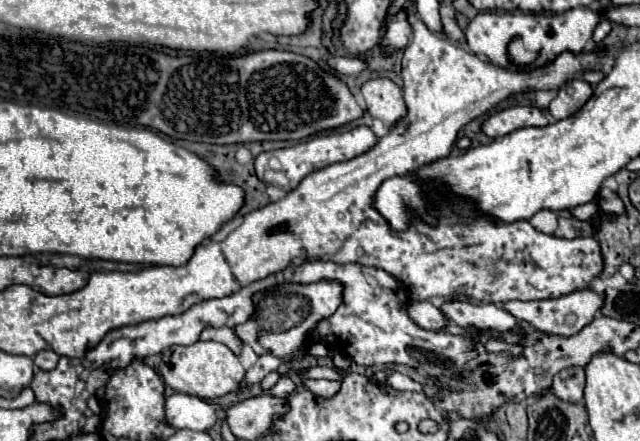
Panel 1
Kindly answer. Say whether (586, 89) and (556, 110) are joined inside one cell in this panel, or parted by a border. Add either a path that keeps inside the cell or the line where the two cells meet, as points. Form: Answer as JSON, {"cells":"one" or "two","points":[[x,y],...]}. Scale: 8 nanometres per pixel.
{"cells":"one","points":[[563,106]]}

